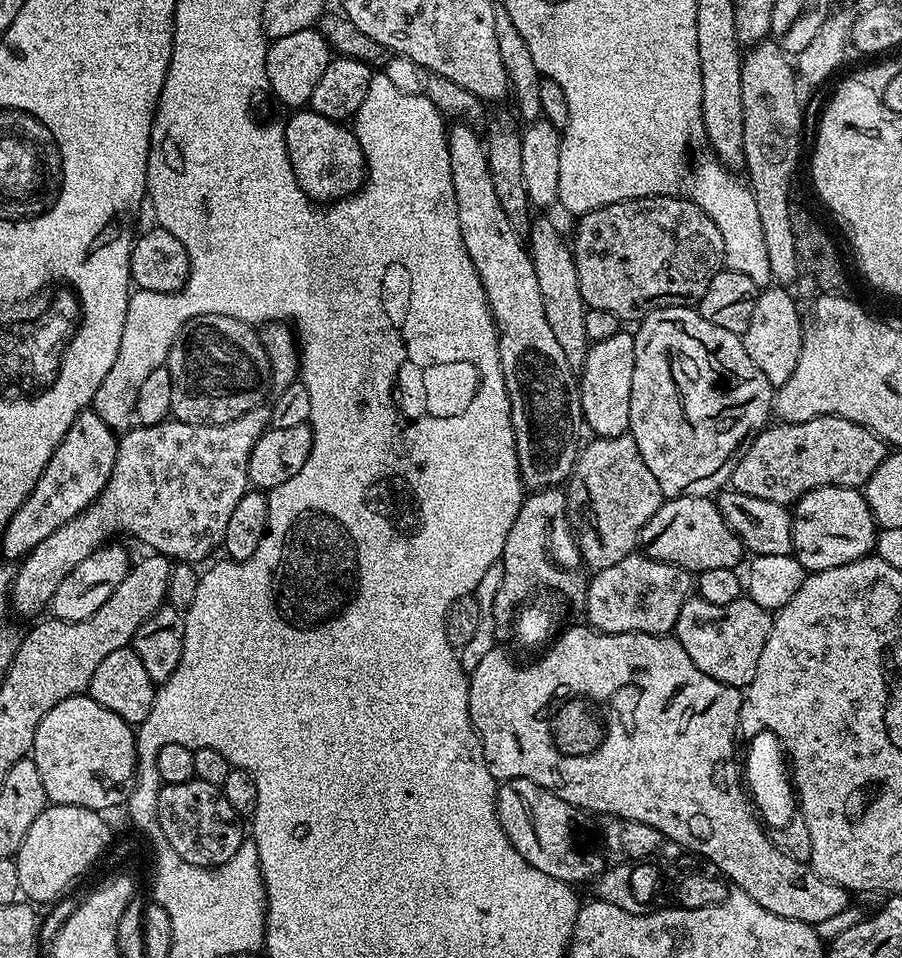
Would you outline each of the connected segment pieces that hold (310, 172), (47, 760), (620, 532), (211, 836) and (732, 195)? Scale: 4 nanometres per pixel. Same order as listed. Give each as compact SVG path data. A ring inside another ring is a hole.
M311 110L293 112L296 113L288 121L283 121L282 127L284 130L284 150L292 163L296 186L301 188L314 202L335 202L351 196L353 192L360 191L360 185L366 180L366 169L364 155L356 140L355 131L343 123L326 118Z
M71 696L66 702L58 702L38 722L30 759L38 766L44 792L51 803L97 810L116 808L119 804L121 807L136 785L136 732L133 725L106 710L106 706L98 706L91 696Z
M631 434L615 436L614 438L592 438L583 445L582 451L576 457L576 467L572 469L570 479L566 484L568 497L568 520L572 531L578 556L592 570L606 566L614 566L614 562L622 562L622 558L633 555L640 543L640 531L650 518L654 518L660 509L662 497L658 490L658 481L650 470L646 470L646 462L642 462L642 454L638 454L638 442L634 442Z
M194 779L190 782L178 782L177 784L165 784L158 794L158 822L162 826L162 834L166 834L166 842L178 850L178 854L193 863L194 866L203 868L216 868L225 864L238 850L238 846L246 839L246 828L242 825L242 817L236 813L234 806L226 802L226 794L223 787L210 782L202 782Z
M731 171L720 174L720 192L706 194L702 210L714 218L714 226L722 230L724 262L730 270L746 274L755 284L768 286L773 283L770 274L770 258L766 255L766 238L762 238L762 218L758 218L758 206L754 206L752 190L747 183L735 180Z

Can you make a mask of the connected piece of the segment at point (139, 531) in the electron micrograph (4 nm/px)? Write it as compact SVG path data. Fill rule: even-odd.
M261 406L250 410L246 414L242 414L242 418L238 418L234 422L226 422L225 424L184 424L181 420L169 418L163 424L133 426L119 437L116 446L116 461L114 462L114 470L110 474L110 478L102 494L92 505L89 506L82 514L75 516L66 522L66 526L60 526L58 530L54 530L54 534L50 534L50 538L42 538L42 542L38 542L38 546L34 546L34 550L23 557L22 563L19 565L18 571L15 573L12 582L12 591L10 593L10 608L13 613L16 612L20 616L36 616L39 617L40 611L47 609L51 605L54 598L54 590L58 590L58 586L62 586L62 578L66 578L66 574L70 574L70 570L74 570L74 566L78 566L82 562L86 562L86 558L90 558L90 554L94 554L94 550L104 547L113 539L115 532L125 532L128 536L133 536L136 540L141 540L153 553L161 556L167 556L173 562L197 562L196 560L204 560L212 551L219 549L224 542L226 534L226 526L230 523L230 514L234 514L234 506L238 506L238 502L249 491L248 482L248 463L250 462L250 454L254 450L254 446L264 432L270 427L270 412L267 407Z

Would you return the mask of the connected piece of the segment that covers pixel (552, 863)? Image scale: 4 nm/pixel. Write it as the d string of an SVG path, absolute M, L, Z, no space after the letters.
M526 778L503 781L496 789L496 817L506 838L542 874L558 878L563 884L581 886L594 882L604 873L606 860L603 855L588 852L583 856L572 837L573 809L558 794L530 782Z

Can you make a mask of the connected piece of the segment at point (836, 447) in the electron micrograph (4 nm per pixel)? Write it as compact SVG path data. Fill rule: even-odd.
M819 416L810 422L797 424L776 422L776 425L774 424L765 427L763 432L759 432L752 439L750 450L746 450L746 454L739 456L734 466L731 487L737 492L748 494L750 498L762 498L766 502L792 506L806 493L826 486L863 489L868 483L870 474L878 470L878 466L886 455L886 445L882 437L874 435L868 428L863 428L861 424L850 422L846 418Z

